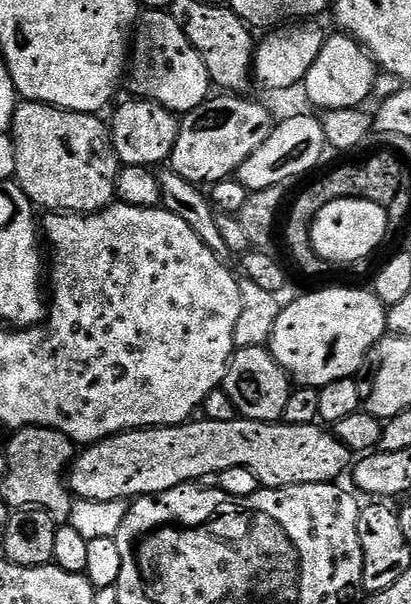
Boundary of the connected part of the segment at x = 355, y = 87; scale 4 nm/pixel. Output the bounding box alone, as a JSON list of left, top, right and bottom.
[303,34,379,112]

